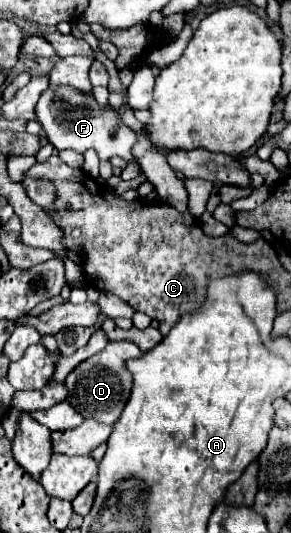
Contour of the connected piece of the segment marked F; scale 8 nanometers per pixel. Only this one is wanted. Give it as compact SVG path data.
M60 85L58 89L48 87L36 105L36 119L42 125L42 131L46 133L48 141L58 149L72 149L76 153L84 153L86 149L94 149L102 161L108 161L112 157L122 157L128 163L134 163L136 167L138 161L132 155L132 147L138 141L138 135L122 123L120 111L112 109L106 105L104 109L96 103L94 95L86 95L72 85Z

